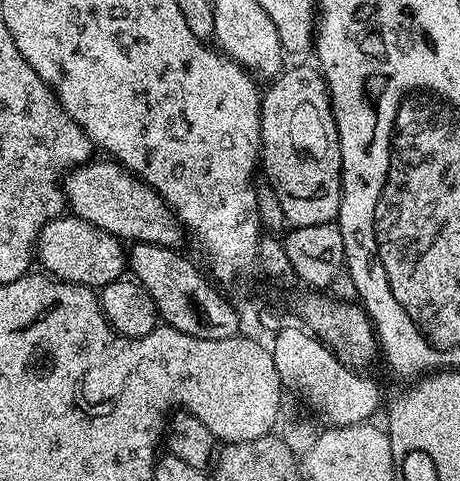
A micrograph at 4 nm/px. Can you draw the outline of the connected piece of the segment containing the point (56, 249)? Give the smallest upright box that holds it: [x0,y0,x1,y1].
[34,212,128,288]

